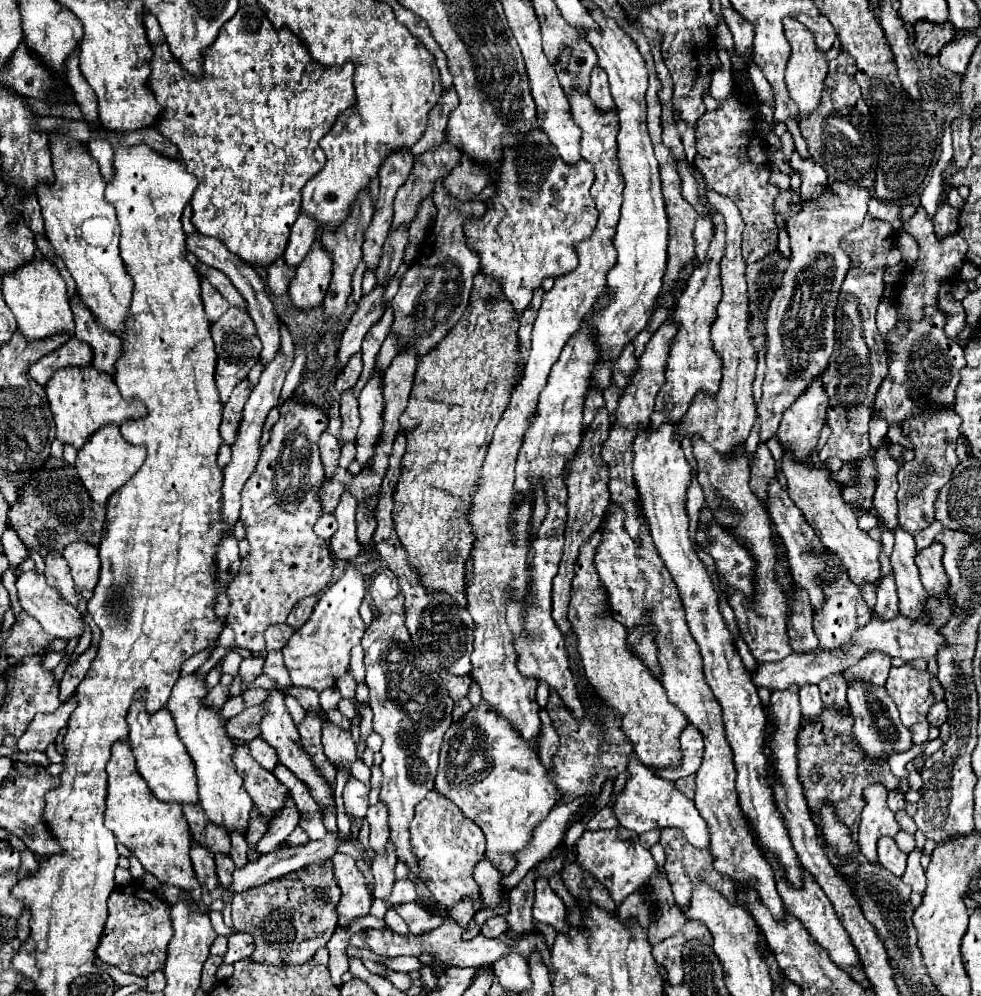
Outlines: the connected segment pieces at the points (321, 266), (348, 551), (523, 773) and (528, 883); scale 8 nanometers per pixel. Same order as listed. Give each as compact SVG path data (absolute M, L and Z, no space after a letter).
M316 239L312 249L298 265L294 279L290 281L290 299L296 307L312 309L324 301L332 279L332 257L324 249L322 241Z
M344 491L340 497L340 503L334 511L334 517L338 521L338 531L330 539L330 547L336 555L336 559L342 559L342 561L352 561L364 551L362 545L356 541L354 511L356 511L356 499L352 493Z
M484 699L460 721L454 721L444 735L434 791L450 799L484 831L488 841L486 857L500 873L508 873L512 865L516 865L514 853L530 841L536 823L540 823L556 801L562 799L560 789L548 779L540 763L538 741L540 737L532 741L522 739Z
M534 869L526 875L526 879L512 889L512 895L508 895L510 901L510 913L506 915L510 923L510 933L528 933L532 931L532 903L534 903Z

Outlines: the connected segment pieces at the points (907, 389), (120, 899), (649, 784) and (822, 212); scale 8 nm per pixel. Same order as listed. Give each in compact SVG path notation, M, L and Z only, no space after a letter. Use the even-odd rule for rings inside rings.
M928 305L922 311L924 317L920 321L900 319L886 335L886 355L890 367L876 393L874 411L880 411L888 425L902 425L922 407L928 409L928 405L932 411L950 409L954 405L954 391L960 383L960 369L964 367L962 345L948 339L944 333L948 317L946 311L938 305Z
M132 883L126 887L116 887L108 899L108 919L100 943L96 947L96 957L104 963L118 967L124 973L148 977L166 963L168 943L172 939L170 905L156 893L146 891L142 885ZM144 895L152 895L154 901L148 903Z
M630 757L630 765L626 769L630 773L630 779L624 787L624 791L618 795L614 803L614 813L622 827L640 833L646 833L650 829L664 829L664 827L678 827L686 833L686 839L698 847L708 849L708 825L704 825L704 819L694 807L694 801L688 799L684 793L680 793L674 783L656 777L648 767L644 767L636 757Z
M836 181L818 199L806 201L802 211L786 223L792 259L768 307L766 375L758 403L760 443L768 443L776 435L784 411L828 369L834 351L834 311L842 281L850 269L850 257L842 251L840 239L862 225L868 213L868 201L868 189Z

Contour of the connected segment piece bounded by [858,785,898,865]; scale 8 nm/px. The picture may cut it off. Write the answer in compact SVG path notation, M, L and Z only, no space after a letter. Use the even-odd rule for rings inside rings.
M872 785L864 789L866 807L862 811L862 821L858 829L858 843L862 855L878 865L878 853L876 843L880 837L894 837L898 833L898 823L894 819L894 811L886 805L888 791L882 785Z

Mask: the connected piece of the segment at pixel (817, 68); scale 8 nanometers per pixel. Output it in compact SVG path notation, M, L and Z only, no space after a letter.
M786 17L784 31L786 31L786 37L792 45L792 57L790 57L788 67L786 67L786 85L790 91L790 97L796 101L796 105L800 109L800 115L804 115L804 113L810 113L812 109L816 109L816 105L820 103L820 93L824 89L824 79L828 73L828 59L816 47L814 35L798 19Z

